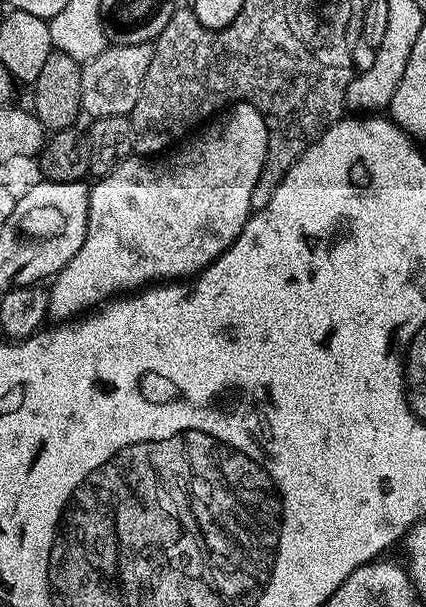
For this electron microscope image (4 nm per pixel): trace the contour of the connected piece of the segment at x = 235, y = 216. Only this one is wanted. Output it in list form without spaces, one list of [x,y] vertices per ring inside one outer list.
[[[244,101],[234,102],[230,107],[224,108],[215,119],[216,121],[212,125],[205,126],[206,124],[204,124],[198,130],[198,133],[200,132],[199,137],[188,136],[182,142],[182,144],[184,143],[183,146],[180,144],[178,148],[171,151],[176,151],[176,153],[168,152],[162,159],[144,159],[142,156],[132,155],[127,160],[120,161],[104,177],[98,178],[94,182],[96,185],[92,184],[90,186],[89,217],[87,219],[85,243],[81,243],[81,251],[77,251],[77,255],[73,255],[73,259],[69,259],[69,263],[65,263],[63,270],[60,273],[56,273],[50,282],[47,294],[47,298],[49,299],[49,307],[47,308],[48,318],[54,319],[59,323],[66,323],[76,315],[82,314],[84,311],[94,310],[96,307],[102,306],[104,303],[120,295],[127,295],[132,291],[138,291],[156,283],[175,283],[180,279],[187,279],[183,277],[188,277],[188,279],[194,278],[196,275],[202,273],[205,267],[212,265],[235,242],[237,235],[241,235],[245,223],[251,218],[253,212],[251,208],[253,187],[257,187],[257,179],[265,167],[269,131],[265,127],[265,119],[261,119],[261,111],[257,111],[257,107],[253,107]]]

